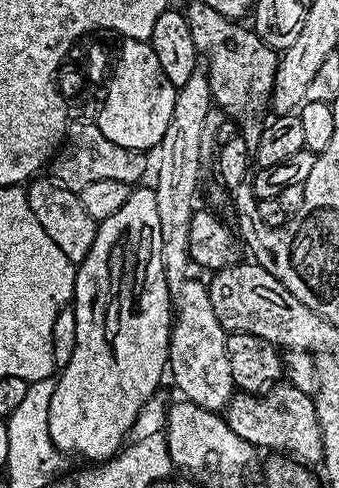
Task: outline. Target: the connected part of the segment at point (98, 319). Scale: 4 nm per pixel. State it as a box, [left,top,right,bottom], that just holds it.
[49,188,173,464]

